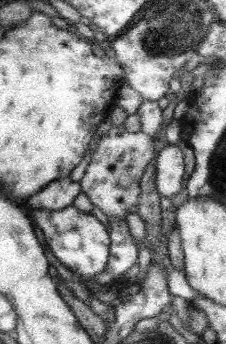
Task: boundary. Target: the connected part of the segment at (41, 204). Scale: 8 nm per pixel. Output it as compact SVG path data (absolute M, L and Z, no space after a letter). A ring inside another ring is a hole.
M64 177L40 187L40 191L28 197L26 203L35 211L41 211L41 209L46 212L59 211L72 205L72 200L78 193L80 193L79 183L72 181L69 177Z

